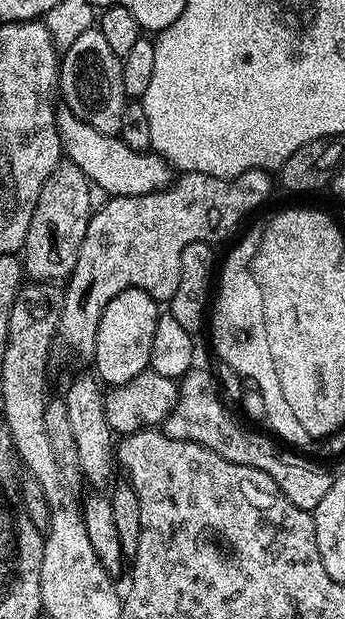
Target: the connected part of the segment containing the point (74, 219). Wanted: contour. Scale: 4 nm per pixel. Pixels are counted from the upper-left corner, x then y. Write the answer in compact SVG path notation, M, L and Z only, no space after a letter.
M61 160L54 172L50 172L46 184L42 184L42 192L38 192L38 204L34 208L34 216L30 216L30 228L22 247L22 270L27 277L29 274L32 282L59 283L59 278L60 281L67 279L76 267L78 248L82 248L86 228L94 213L90 204L91 186L82 168L67 160Z

